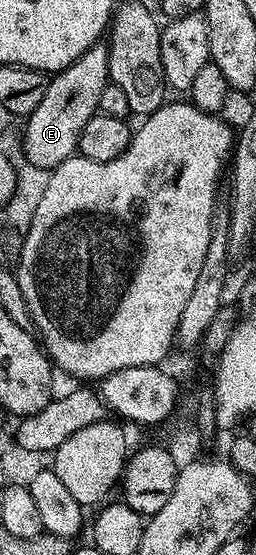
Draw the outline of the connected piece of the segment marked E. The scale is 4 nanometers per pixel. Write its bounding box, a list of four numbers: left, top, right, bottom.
[22,42,110,169]

